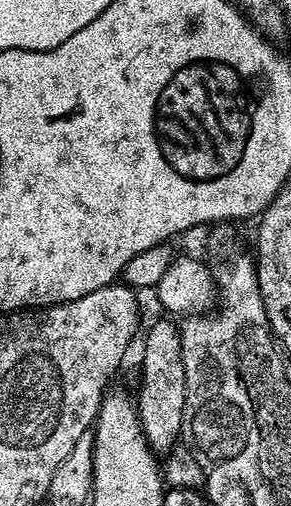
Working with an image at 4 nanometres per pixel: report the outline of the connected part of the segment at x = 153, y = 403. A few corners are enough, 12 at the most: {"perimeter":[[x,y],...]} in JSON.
{"perimeter":[[175,321],[144,338],[134,405],[148,447],[181,441],[186,408]]}

